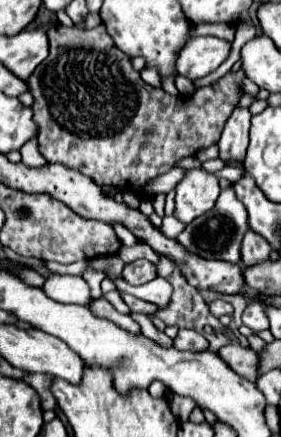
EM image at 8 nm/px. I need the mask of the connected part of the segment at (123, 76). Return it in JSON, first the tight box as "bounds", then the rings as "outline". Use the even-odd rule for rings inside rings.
{"bounds":[28,24,246,196],"outline":[[[104,24],[92,30],[80,30],[76,26],[56,26],[54,32],[48,32],[48,38],[50,56],[28,78],[28,88],[34,96],[32,110],[34,122],[38,122],[36,138],[40,154],[48,162],[58,162],[90,176],[96,184],[112,184],[118,186],[118,190],[134,190],[138,196],[144,196],[142,188],[146,180],[168,172],[176,160],[196,154],[202,148],[218,142],[224,122],[244,94],[242,80],[246,78],[246,74],[240,68],[230,70],[224,78],[220,78],[212,86],[200,88],[192,96],[180,96],[178,104],[178,96],[170,96],[162,88],[152,88],[142,82],[140,74],[132,68],[130,58],[114,46],[114,40],[106,32]]]}

